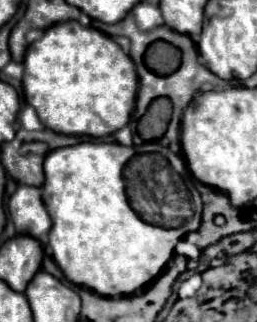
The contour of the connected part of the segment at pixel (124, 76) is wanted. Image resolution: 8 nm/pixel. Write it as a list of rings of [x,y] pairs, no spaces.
[[[79,21],[57,23],[27,47],[23,65],[25,101],[51,131],[105,137],[129,123],[137,93],[137,73],[133,61],[109,35],[83,27]]]

